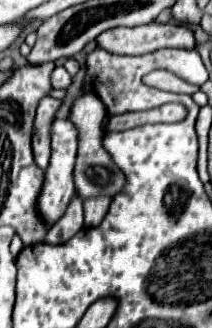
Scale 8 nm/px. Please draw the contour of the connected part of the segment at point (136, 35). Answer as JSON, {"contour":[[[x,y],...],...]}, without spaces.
{"contour":[[[149,23],[139,27],[117,27],[97,37],[97,45],[115,55],[145,55],[163,47],[193,49],[193,31],[185,25]]]}

